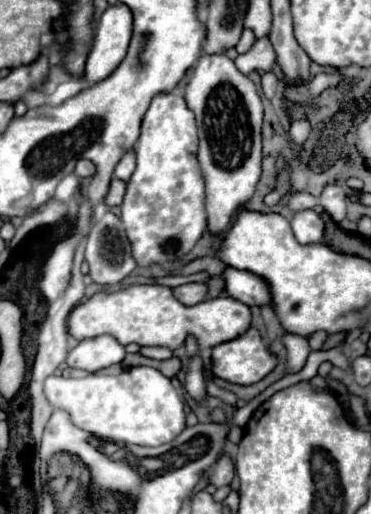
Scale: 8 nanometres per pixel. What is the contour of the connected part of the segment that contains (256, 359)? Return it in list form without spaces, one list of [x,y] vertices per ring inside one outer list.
[[[257,328],[213,348],[213,374],[231,384],[249,386],[263,380],[275,366],[277,356],[263,344]]]

